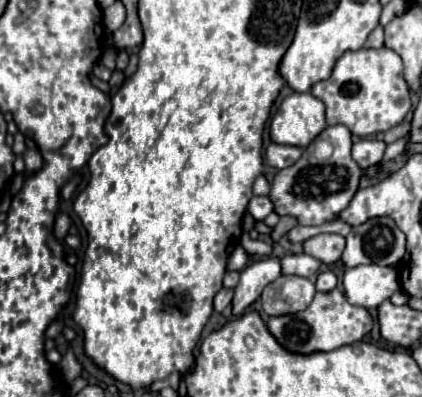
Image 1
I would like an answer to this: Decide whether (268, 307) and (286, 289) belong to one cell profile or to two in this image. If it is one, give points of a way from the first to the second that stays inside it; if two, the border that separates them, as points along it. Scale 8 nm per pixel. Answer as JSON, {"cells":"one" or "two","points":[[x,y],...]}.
{"cells":"one","points":[[276,297]]}

